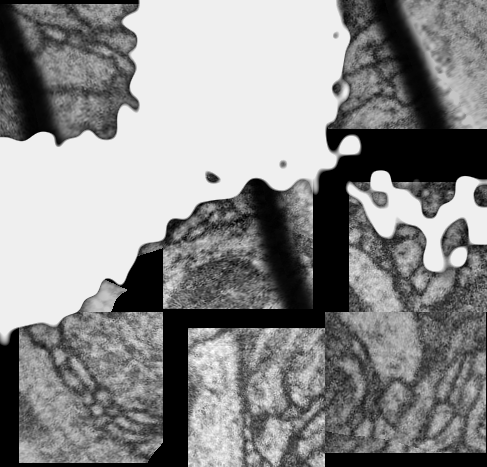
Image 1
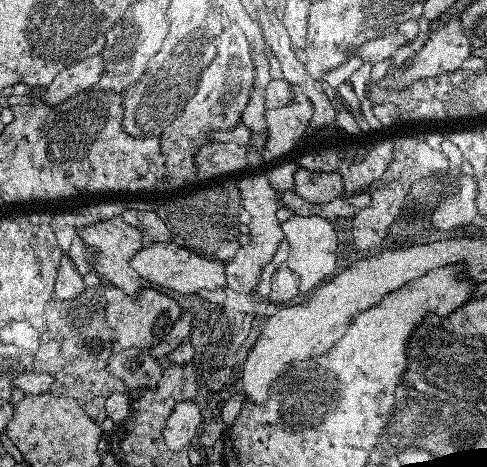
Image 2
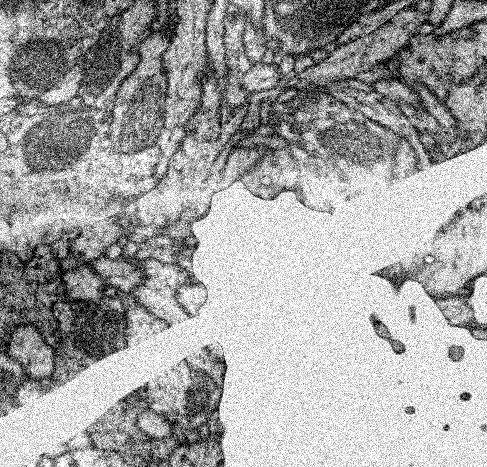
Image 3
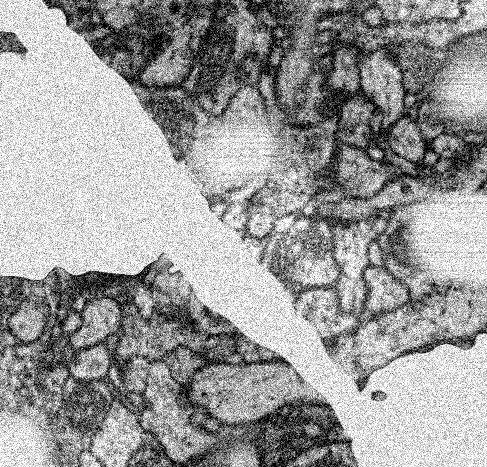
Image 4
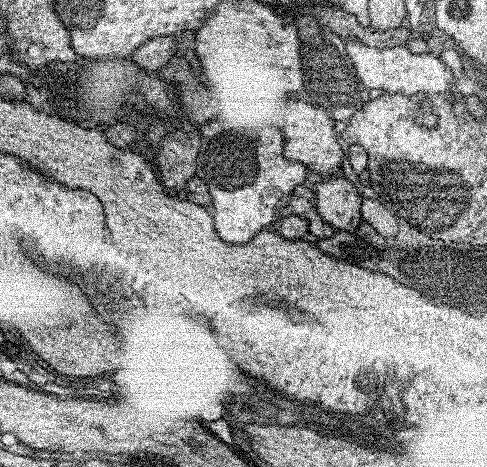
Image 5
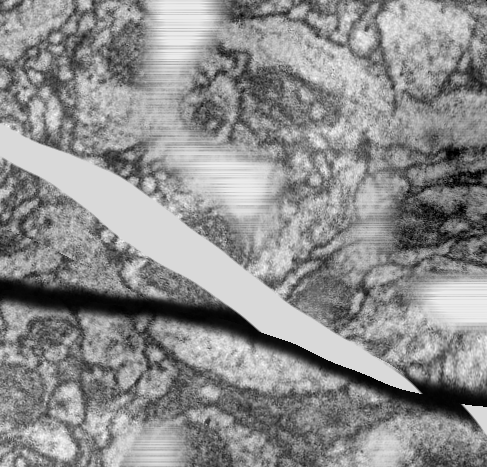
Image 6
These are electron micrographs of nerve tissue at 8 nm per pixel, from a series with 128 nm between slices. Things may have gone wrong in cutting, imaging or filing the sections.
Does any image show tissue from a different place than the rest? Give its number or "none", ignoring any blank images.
5

